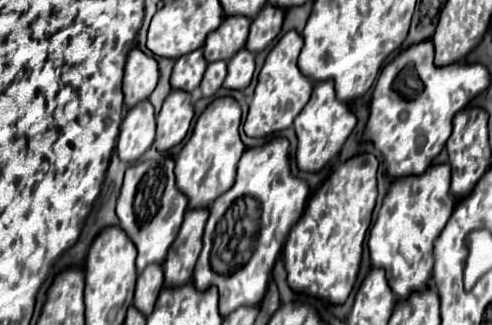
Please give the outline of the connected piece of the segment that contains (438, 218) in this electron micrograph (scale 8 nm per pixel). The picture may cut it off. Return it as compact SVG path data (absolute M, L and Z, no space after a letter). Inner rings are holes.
M449 163L431 165L421 175L399 177L391 183L375 225L369 231L371 263L387 271L387 281L393 293L401 299L427 285L433 269L433 241L445 227L457 197L449 193Z

